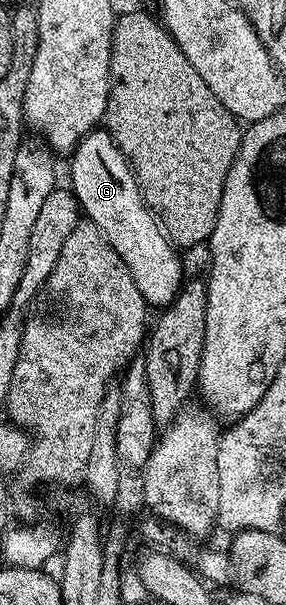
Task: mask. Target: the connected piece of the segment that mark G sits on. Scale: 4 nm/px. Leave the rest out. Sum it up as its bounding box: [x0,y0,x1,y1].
[69,130,184,310]

